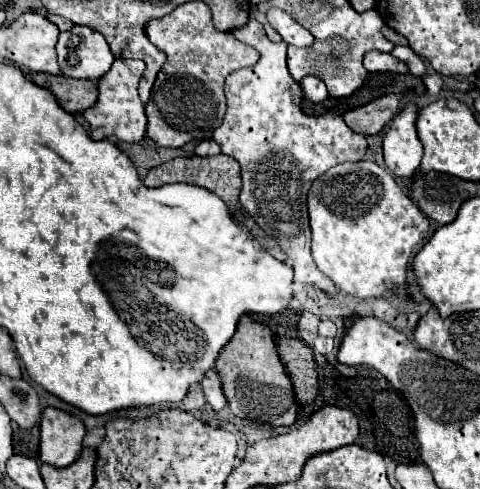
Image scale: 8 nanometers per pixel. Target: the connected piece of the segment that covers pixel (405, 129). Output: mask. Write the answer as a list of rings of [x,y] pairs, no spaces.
[[[407,104],[407,108],[391,122],[383,136],[385,164],[399,178],[413,176],[421,164],[423,146],[415,132],[415,120],[417,108],[415,104]]]

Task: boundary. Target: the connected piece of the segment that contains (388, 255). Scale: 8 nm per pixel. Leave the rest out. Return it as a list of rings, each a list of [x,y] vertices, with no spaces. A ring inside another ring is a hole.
[[[371,160],[337,164],[313,182],[307,196],[307,208],[313,234],[313,258],[319,270],[327,274],[339,290],[363,300],[367,296],[385,296],[393,306],[405,312],[411,322],[417,322],[417,306],[413,302],[407,302],[405,296],[405,276],[415,248],[421,244],[429,228],[429,220],[417,208],[417,204],[399,188],[395,178]]]

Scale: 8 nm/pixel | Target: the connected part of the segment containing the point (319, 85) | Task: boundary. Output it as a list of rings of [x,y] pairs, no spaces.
[[[305,76],[301,80],[301,88],[303,88],[305,98],[311,100],[311,102],[323,102],[329,96],[327,88],[325,88],[325,82],[319,80],[317,76]]]

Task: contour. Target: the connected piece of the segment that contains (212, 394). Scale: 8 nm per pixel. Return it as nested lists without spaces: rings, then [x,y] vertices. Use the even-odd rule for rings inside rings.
[[[209,370],[205,374],[205,380],[201,382],[203,386],[203,394],[205,394],[205,400],[211,404],[211,408],[215,412],[219,412],[221,408],[225,408],[227,400],[225,400],[225,394],[221,390],[221,380],[219,380],[219,374],[215,370]]]

